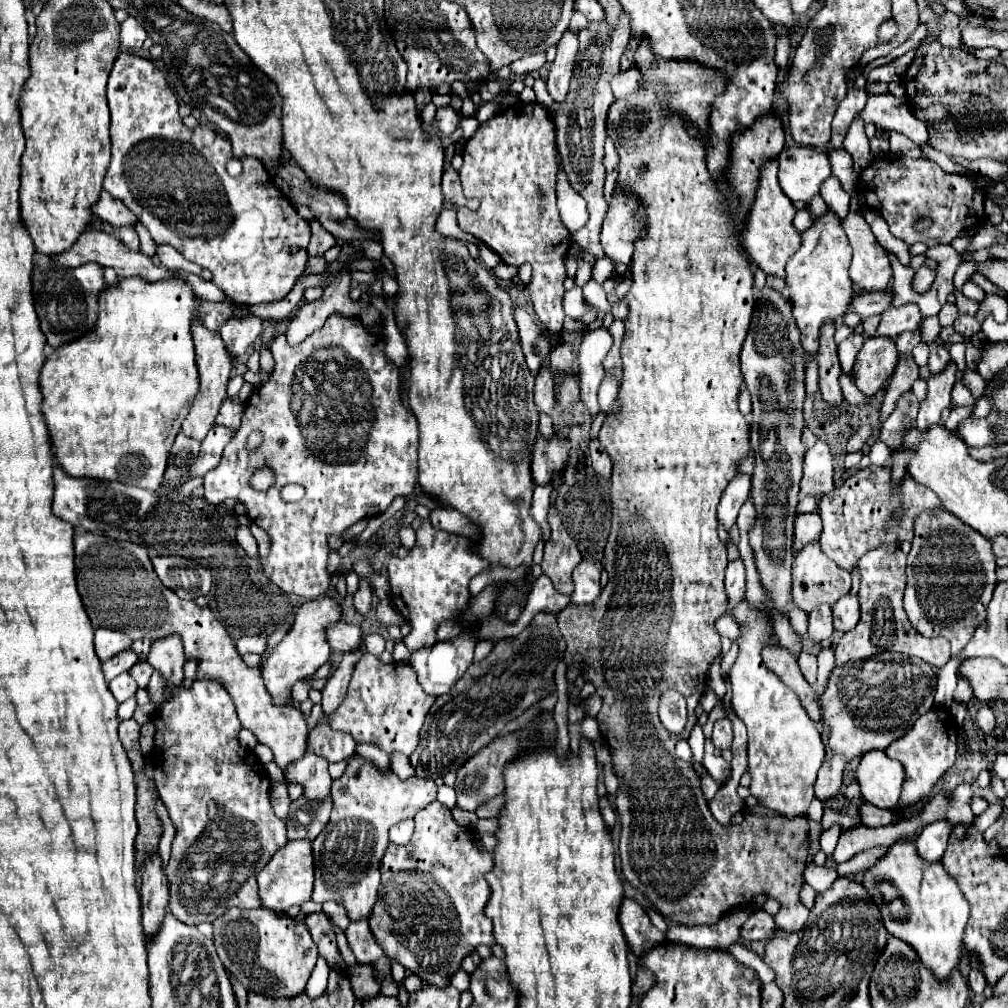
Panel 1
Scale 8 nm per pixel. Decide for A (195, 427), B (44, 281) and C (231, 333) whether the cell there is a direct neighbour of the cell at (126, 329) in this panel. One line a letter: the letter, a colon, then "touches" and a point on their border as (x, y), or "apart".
A: touches (196, 363)
B: touches (92, 327)
C: touches (223, 325)

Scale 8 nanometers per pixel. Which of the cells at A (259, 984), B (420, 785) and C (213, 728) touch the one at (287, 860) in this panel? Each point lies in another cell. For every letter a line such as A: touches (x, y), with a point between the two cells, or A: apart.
A: touches (271, 910)
B: touches (313, 870)
C: touches (260, 869)

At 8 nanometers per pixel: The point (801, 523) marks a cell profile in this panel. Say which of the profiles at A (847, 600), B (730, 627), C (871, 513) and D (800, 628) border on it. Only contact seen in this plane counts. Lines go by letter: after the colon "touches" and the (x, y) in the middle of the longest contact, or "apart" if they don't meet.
A: apart
B: apart
C: touches (822, 526)
D: apart

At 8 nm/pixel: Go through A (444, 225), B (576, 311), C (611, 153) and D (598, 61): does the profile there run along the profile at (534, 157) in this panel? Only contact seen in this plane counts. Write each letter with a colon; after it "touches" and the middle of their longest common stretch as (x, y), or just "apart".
A: touches (464, 230)
B: touches (562, 305)
C: apart
D: touches (555, 134)

